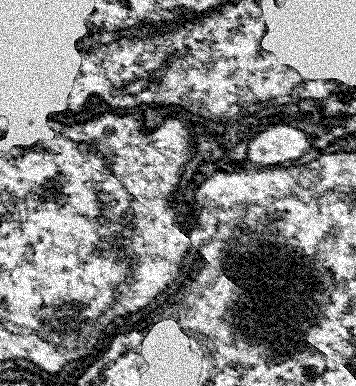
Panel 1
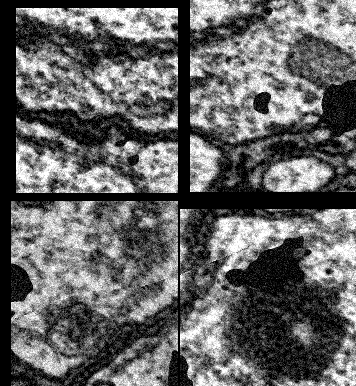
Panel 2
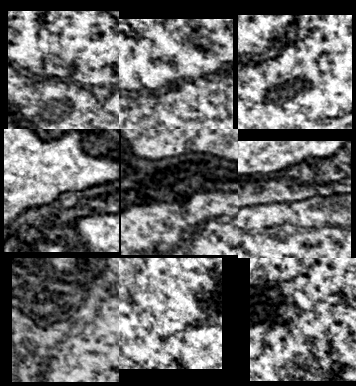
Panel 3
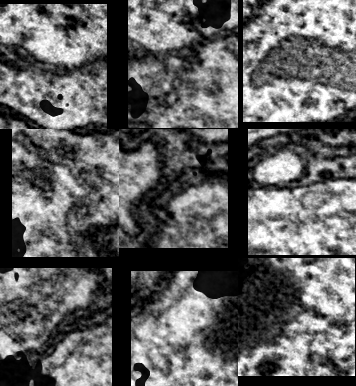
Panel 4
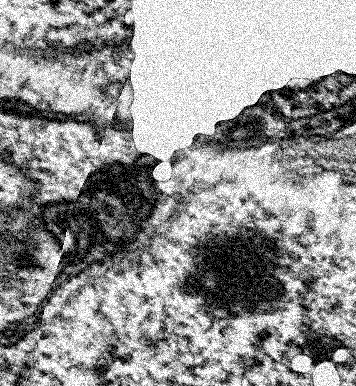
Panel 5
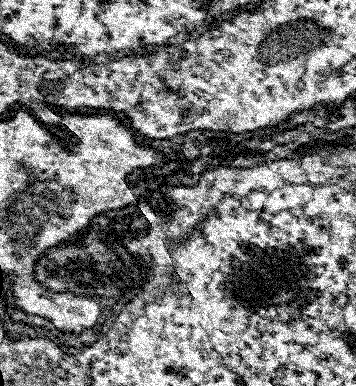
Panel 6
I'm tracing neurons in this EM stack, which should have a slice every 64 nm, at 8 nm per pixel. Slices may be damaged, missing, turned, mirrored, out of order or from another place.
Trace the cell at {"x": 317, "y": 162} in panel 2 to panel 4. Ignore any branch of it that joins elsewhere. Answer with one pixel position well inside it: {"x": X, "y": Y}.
{"x": 286, "y": 167}

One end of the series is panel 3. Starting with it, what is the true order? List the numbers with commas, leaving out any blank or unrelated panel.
3, 6, 5, 4, 1, 2

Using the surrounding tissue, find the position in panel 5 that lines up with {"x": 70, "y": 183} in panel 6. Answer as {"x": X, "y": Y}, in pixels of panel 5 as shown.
{"x": 13, "y": 165}

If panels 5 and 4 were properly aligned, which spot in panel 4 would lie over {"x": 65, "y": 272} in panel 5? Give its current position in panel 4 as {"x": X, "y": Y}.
{"x": 66, "y": 319}

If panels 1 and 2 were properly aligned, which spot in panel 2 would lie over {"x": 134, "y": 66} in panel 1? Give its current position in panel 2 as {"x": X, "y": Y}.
{"x": 157, "y": 96}

